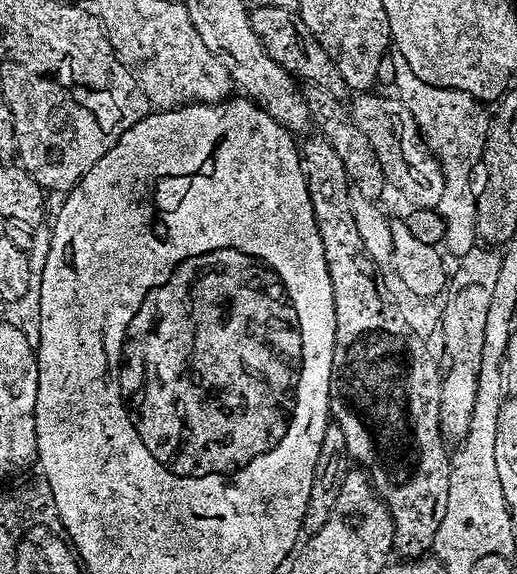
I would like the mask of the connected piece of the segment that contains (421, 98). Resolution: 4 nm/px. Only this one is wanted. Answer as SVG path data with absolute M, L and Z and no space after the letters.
M438 87L419 89L413 99L407 102L407 107L430 146L431 150L429 151L440 161L444 172L444 179L450 184L450 192L455 199L459 200L459 198L464 198L468 195L471 197L473 195L474 190L471 186L472 172L483 161L491 117L489 112L487 114L485 108L474 99L477 97L472 96L469 102L455 102L448 93L447 89L439 89Z

